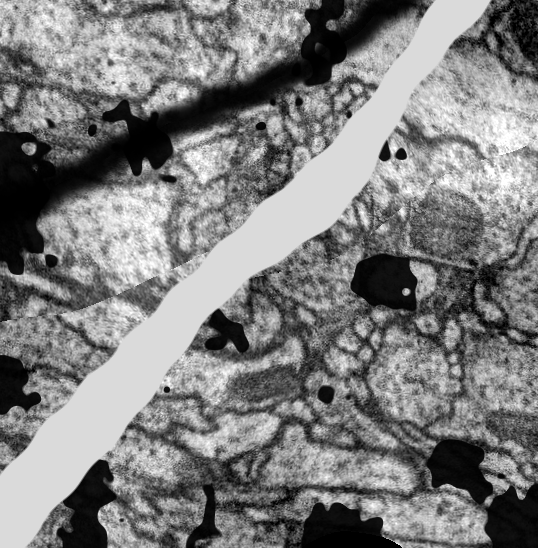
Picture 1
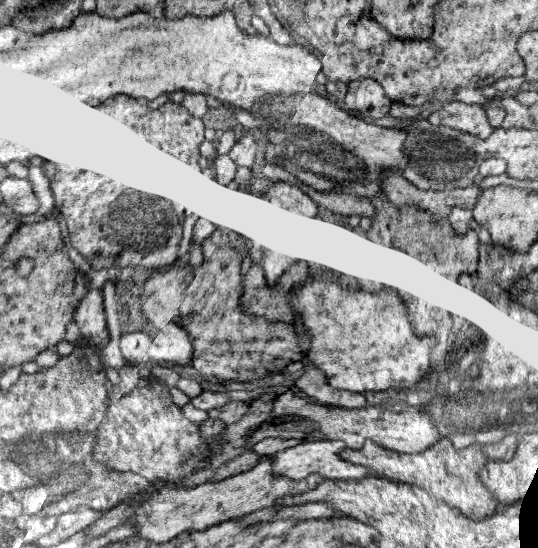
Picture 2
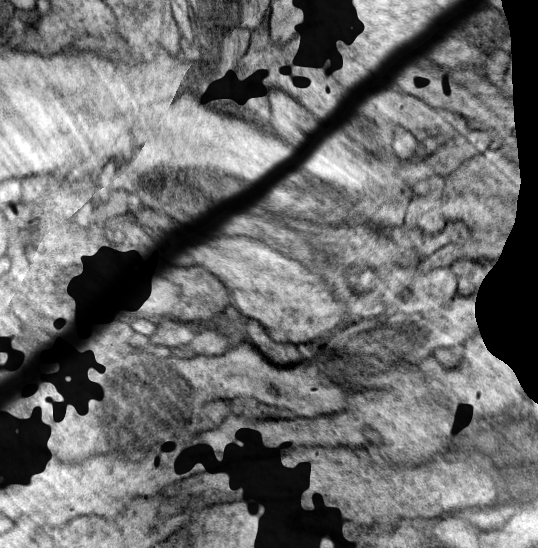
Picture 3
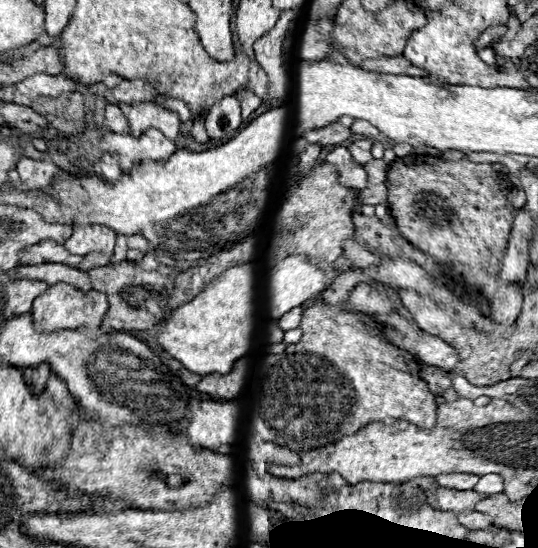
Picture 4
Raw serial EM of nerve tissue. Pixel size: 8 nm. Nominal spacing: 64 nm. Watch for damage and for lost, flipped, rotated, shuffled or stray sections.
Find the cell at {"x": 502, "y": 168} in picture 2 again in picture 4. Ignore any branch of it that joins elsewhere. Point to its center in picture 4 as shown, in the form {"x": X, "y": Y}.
{"x": 111, "y": 166}

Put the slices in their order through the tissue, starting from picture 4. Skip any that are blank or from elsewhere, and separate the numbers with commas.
4, 3, 2, 1

